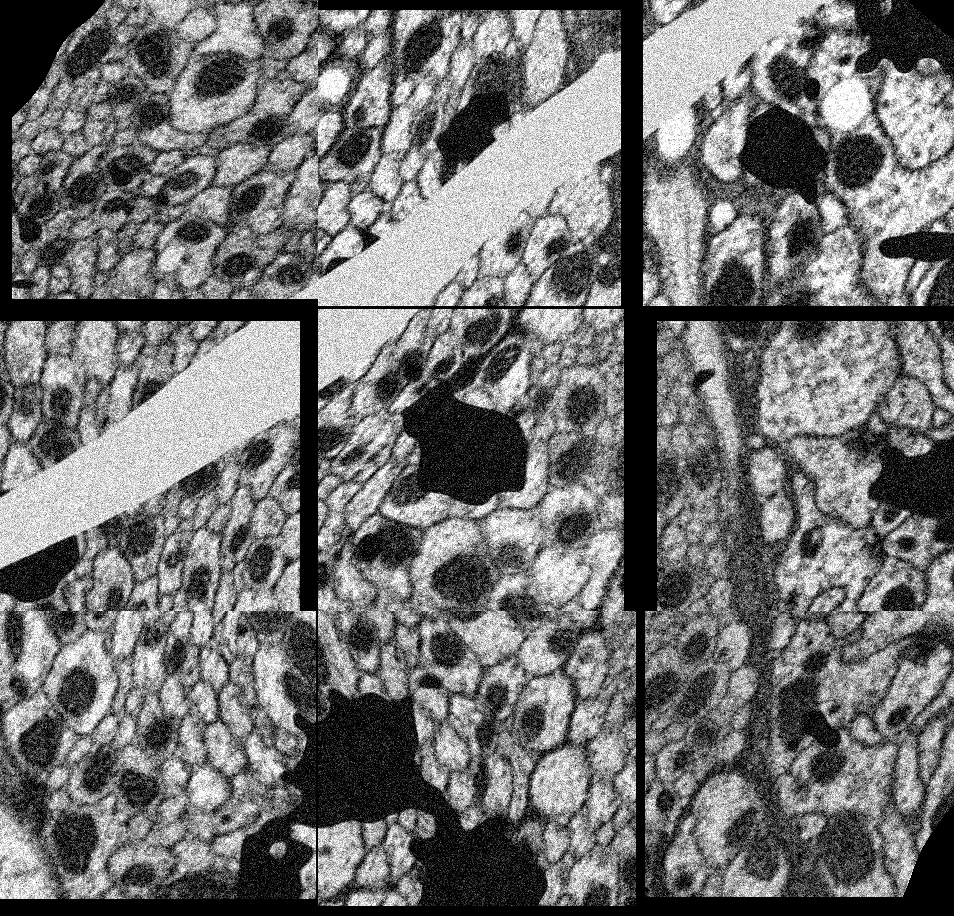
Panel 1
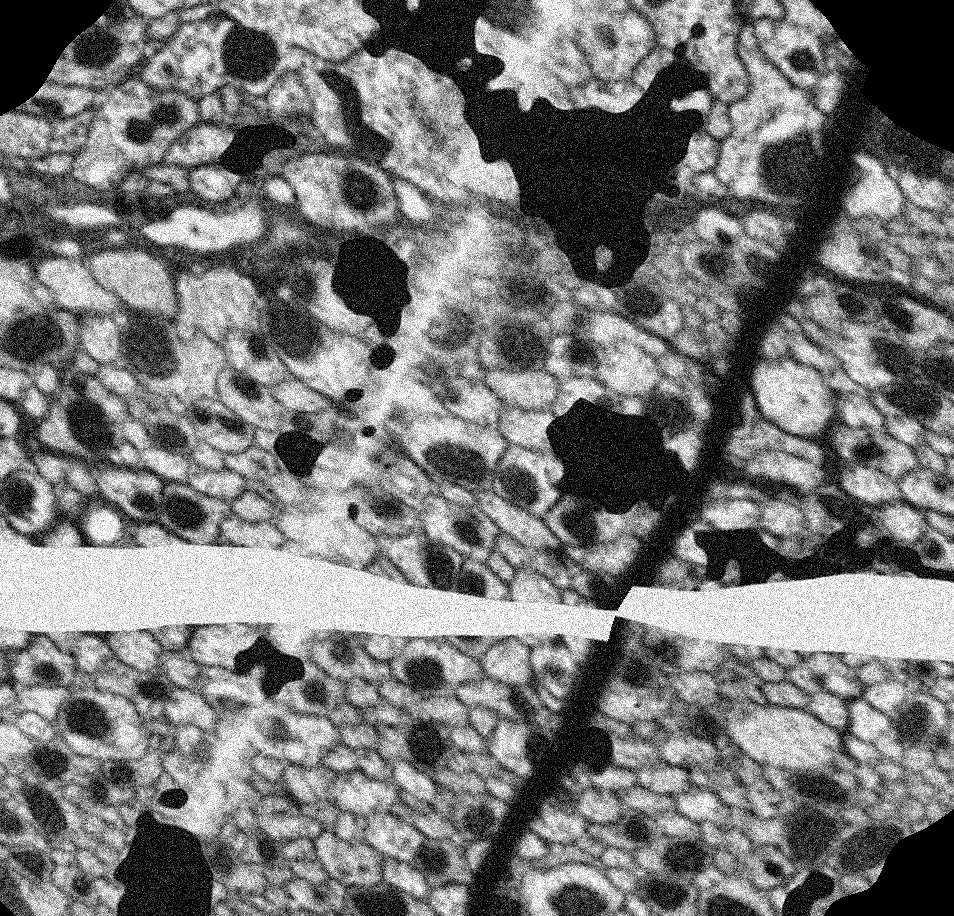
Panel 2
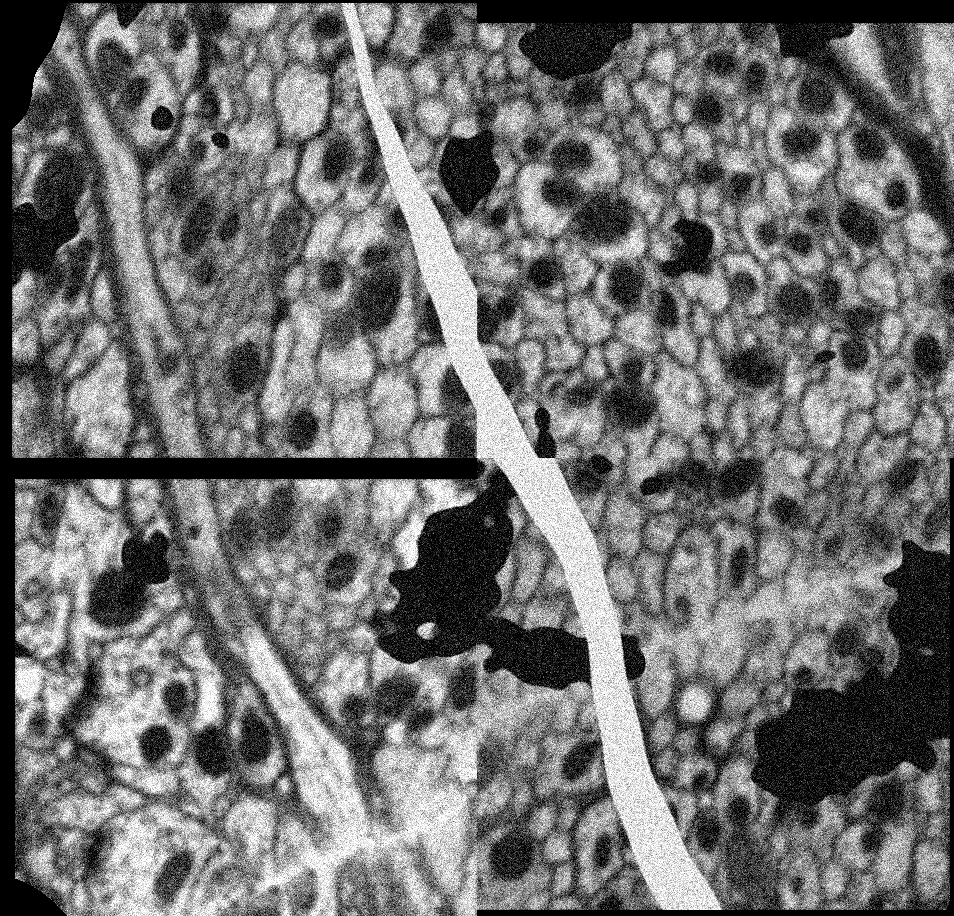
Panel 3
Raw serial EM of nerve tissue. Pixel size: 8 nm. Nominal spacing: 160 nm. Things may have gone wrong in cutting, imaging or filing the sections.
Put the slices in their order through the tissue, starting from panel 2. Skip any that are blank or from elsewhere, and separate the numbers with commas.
2, 1, 3

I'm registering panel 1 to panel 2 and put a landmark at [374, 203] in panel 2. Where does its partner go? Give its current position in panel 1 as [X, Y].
[738, 338]

